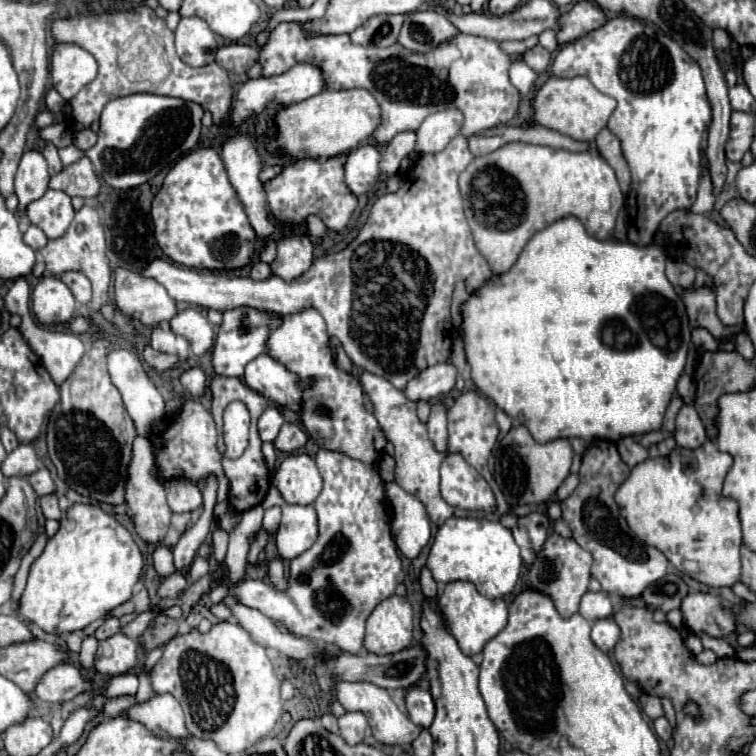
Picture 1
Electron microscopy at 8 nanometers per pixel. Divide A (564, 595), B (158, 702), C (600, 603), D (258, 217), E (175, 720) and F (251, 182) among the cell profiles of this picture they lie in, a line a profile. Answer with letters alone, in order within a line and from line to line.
A
B E
C
D F

